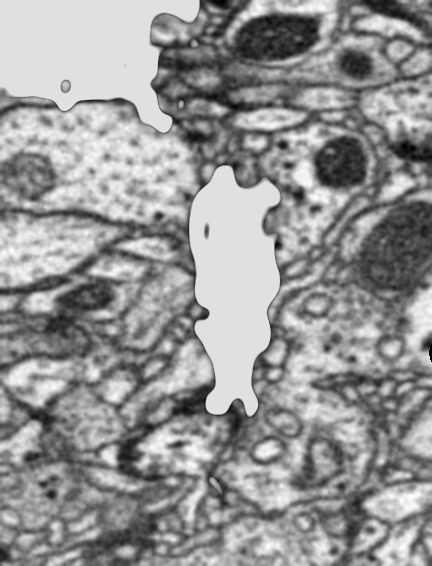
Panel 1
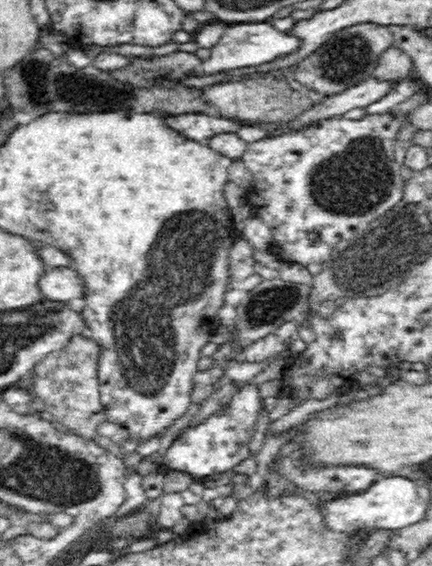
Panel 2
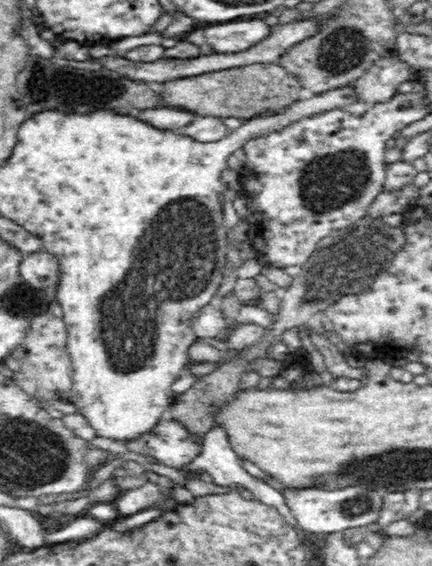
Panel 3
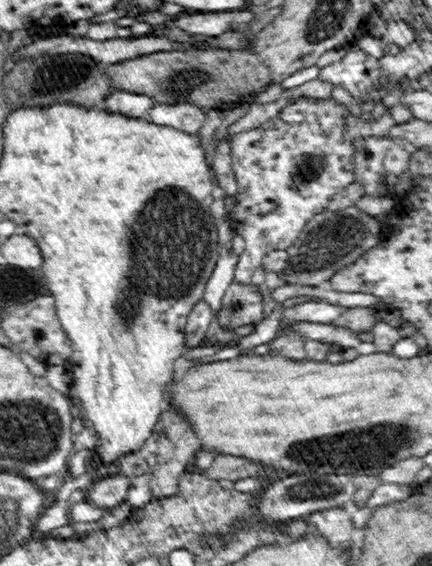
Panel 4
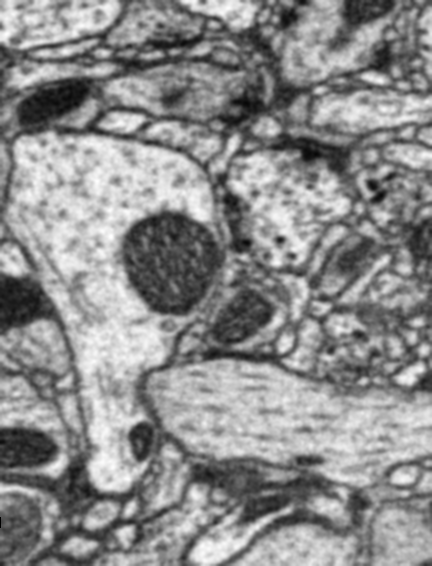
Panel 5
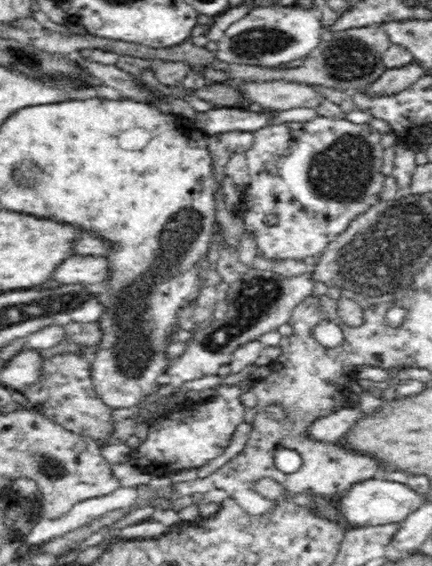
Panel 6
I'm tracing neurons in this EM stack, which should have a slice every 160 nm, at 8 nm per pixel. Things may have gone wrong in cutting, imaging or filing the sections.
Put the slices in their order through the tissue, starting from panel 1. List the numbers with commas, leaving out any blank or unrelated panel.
1, 6, 2, 3, 4, 5

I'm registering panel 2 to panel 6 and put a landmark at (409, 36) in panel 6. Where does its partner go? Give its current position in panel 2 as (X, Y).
(408, 31)

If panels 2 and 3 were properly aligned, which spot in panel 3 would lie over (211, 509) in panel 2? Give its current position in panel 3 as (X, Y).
(196, 494)

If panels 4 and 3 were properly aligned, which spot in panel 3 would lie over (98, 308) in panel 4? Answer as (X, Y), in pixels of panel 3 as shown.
(98, 325)

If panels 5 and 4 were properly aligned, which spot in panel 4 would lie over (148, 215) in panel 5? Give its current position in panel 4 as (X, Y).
(144, 202)

